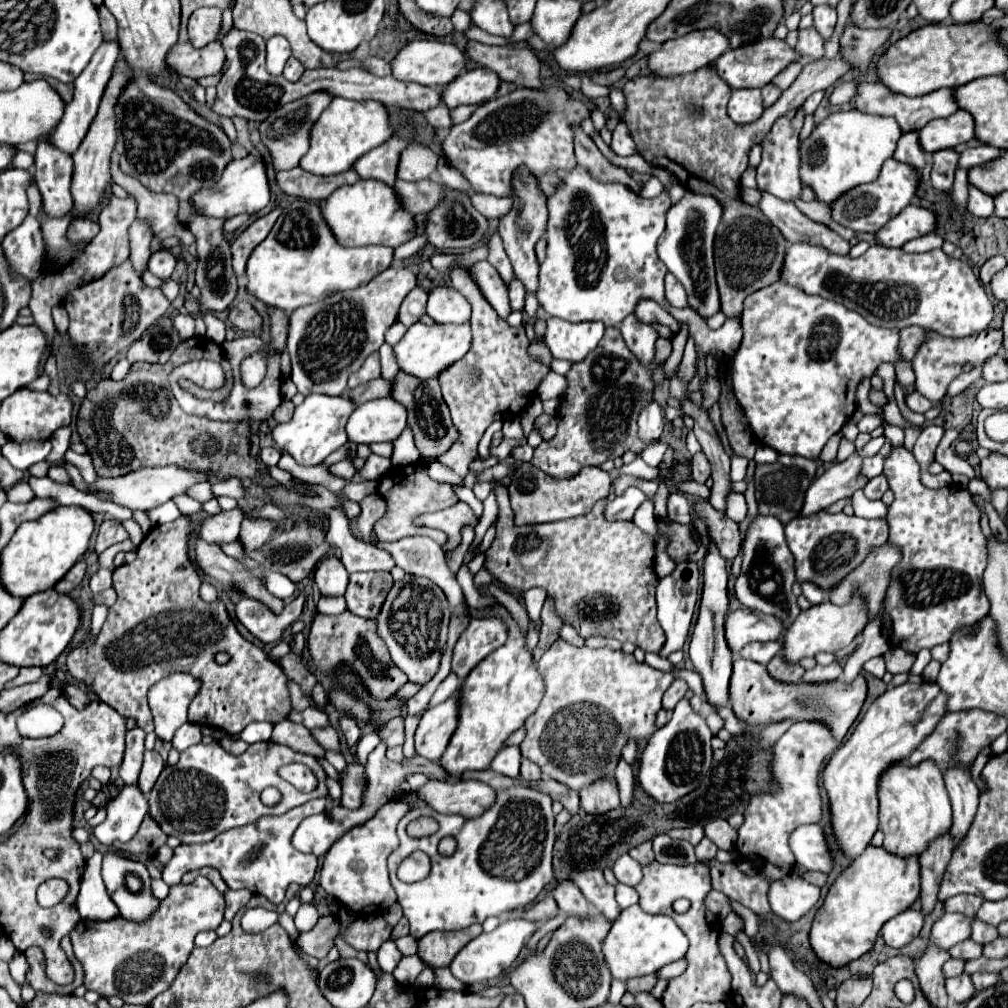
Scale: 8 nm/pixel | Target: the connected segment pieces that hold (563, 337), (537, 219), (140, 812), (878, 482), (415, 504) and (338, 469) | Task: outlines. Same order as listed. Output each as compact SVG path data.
M557 317L547 321L545 345L553 353L555 359L565 359L571 363L585 361L587 353L591 353L601 341L605 325L601 321L587 323L569 323Z
M519 169L515 173L515 197L513 197L513 211L507 213L505 217L501 217L499 221L499 235L503 239L503 245L507 249L507 255L509 255L509 261L513 265L513 271L515 271L515 277L523 283L523 287L535 295L537 289L539 289L539 263L537 263L537 257L535 257L535 243L537 239L545 233L547 229L547 205L545 205L545 197L539 193L533 177Z
M125 785L123 791L107 805L107 819L93 829L93 835L103 845L113 845L115 841L127 843L139 831L141 821L147 815L147 799L139 787Z
M879 475L879 477L873 477L867 485L865 485L865 497L867 499L881 499L881 495L887 491L887 479L885 475Z
M417 463L415 469L391 469L385 477L379 479L379 487L377 491L385 497L387 501L387 513L377 521L377 539L379 541L397 541L401 537L407 535L427 535L431 539L435 539L439 545L443 545L443 541L447 539L445 533L431 529L431 527L423 527L415 523L415 517L421 517L423 513L435 513L435 511L443 511L447 507L451 507L455 503L455 491L451 485L433 481L427 473L427 463Z
M351 459L339 461L339 463L331 465L329 469L331 469L331 473L333 473L333 475L337 475L337 477L343 477L345 481L351 481L351 479L353 479L353 475L355 475L355 469L353 469L353 463L351 463Z

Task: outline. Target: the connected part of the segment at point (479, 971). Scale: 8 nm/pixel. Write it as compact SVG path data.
M505 919L505 921L499 923L499 927L495 931L481 933L479 937L475 937L473 941L469 941L457 953L457 957L453 959L453 963L449 965L449 969L465 985L473 985L473 983L479 983L479 981L495 979L495 977L499 977L503 971L507 971L515 963L519 951L523 949L523 945L527 943L527 939L535 933L535 929L537 929L537 923L535 921L527 921L527 919Z

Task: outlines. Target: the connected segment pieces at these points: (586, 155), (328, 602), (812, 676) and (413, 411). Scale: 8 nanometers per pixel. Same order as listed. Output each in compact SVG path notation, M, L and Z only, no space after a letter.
M581 127L575 131L575 155L577 155L577 163L583 165L591 173L591 177L595 177L597 181L615 181L615 183L625 185L633 193L641 191L639 183L633 177L629 177L625 169L611 165L603 157L603 153L597 149L597 145L589 137L585 137Z
M321 597L319 605L317 605L319 613L327 613L327 615L337 615L341 611L345 611L345 599L343 597Z
M833 661L831 665L827 667L821 667L817 665L815 669L807 671L803 675L803 683L813 683L813 685L819 685L819 683L831 683L831 681L837 681L841 677L841 665L837 661Z
M397 373L395 385L393 385L393 399L397 399L407 409L407 423L415 435L415 445L423 459L439 459L451 445L457 441L459 433L455 433L455 425L451 421L449 409L441 397L439 383L435 379L431 381L419 381L417 377L411 377L409 373Z

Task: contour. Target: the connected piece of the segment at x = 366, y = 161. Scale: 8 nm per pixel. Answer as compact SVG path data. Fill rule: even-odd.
M391 137L377 149L371 149L367 155L363 155L355 163L355 171L361 175L361 179L377 179L387 185L393 185L397 179L397 165L399 155L407 147L407 141L401 137Z

